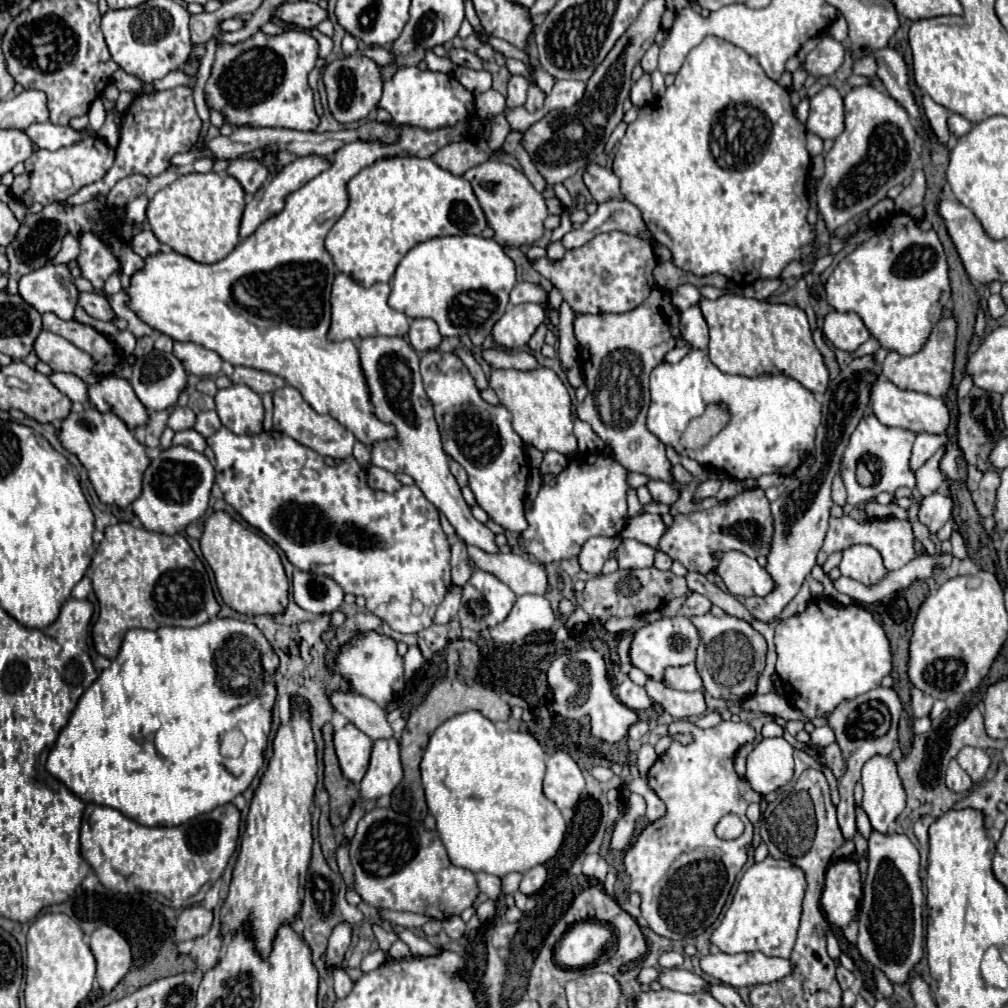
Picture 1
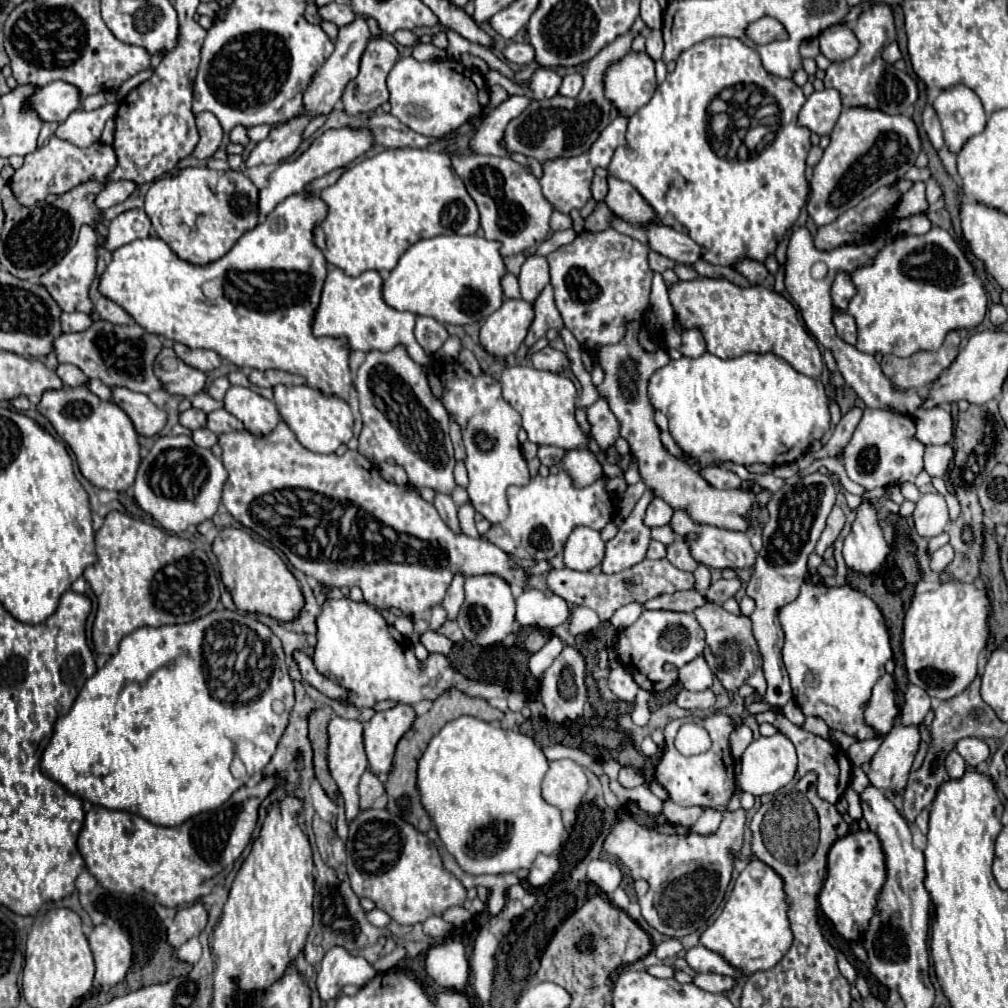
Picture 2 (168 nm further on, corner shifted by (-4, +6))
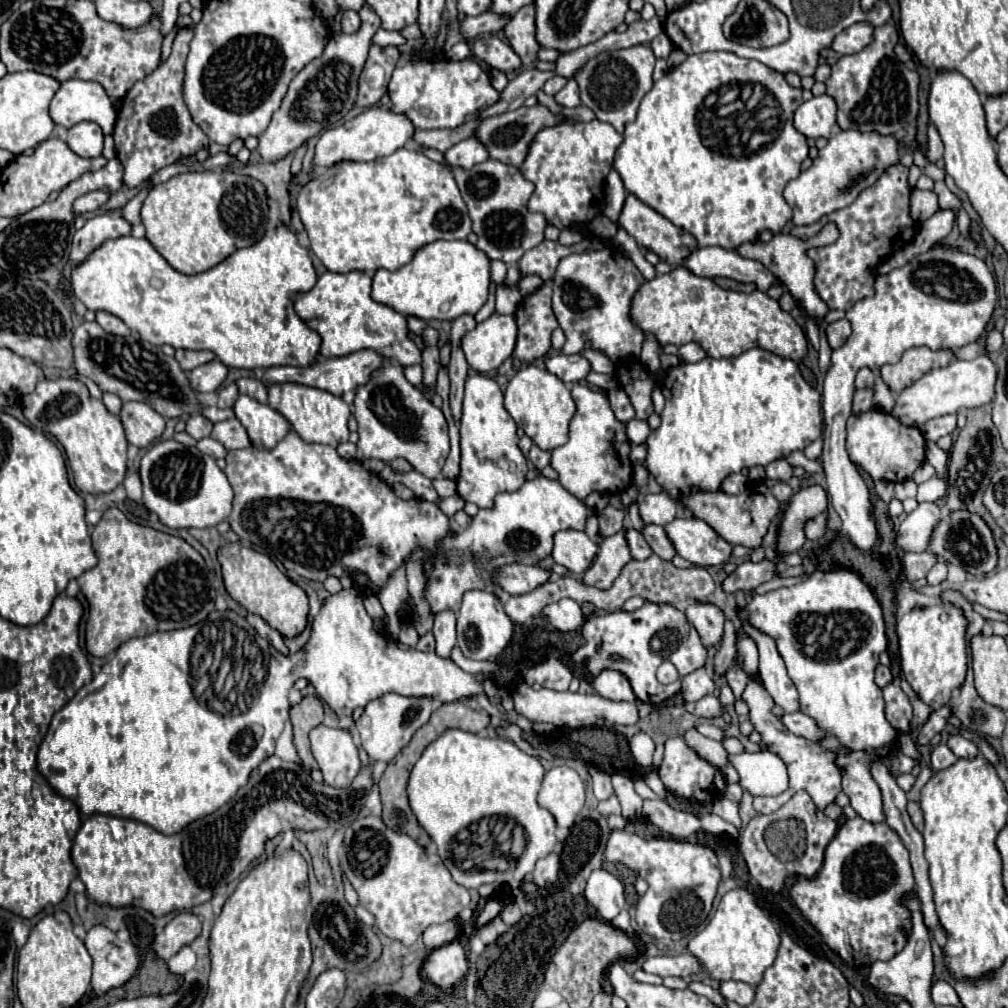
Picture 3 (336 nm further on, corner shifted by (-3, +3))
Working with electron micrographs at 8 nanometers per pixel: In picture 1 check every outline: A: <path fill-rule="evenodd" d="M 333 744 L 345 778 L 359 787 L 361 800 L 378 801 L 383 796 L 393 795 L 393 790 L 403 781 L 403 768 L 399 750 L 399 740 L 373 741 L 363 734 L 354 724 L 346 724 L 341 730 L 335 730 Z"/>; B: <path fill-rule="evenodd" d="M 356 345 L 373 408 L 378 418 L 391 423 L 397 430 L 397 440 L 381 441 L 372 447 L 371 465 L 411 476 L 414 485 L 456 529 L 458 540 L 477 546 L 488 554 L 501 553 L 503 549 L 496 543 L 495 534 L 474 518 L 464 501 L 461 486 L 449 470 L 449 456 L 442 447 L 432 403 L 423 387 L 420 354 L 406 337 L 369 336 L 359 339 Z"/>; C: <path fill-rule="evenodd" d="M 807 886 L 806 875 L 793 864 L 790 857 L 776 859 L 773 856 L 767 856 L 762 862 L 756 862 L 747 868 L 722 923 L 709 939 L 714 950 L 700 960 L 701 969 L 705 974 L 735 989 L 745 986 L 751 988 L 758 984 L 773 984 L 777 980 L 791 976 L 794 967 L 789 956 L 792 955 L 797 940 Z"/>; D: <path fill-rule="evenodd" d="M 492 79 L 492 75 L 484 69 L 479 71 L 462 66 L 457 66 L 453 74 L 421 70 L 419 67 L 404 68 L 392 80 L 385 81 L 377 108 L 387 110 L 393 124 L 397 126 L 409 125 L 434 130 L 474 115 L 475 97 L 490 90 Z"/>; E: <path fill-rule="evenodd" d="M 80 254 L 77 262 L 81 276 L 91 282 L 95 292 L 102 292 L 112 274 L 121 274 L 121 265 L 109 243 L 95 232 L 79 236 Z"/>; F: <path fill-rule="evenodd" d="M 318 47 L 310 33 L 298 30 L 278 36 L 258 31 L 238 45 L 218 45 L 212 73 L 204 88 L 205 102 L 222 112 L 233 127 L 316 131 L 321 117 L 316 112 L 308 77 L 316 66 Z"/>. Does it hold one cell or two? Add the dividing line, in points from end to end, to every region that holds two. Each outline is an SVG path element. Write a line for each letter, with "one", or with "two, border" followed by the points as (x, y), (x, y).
A: two, border (374, 741), (371, 747), (368, 767), (359, 781), (359, 786)
B: one
C: two, border (714, 950), (718, 949), (728, 954), (758, 950), (766, 955), (788, 958)
D: two, border (452, 75), (464, 86), (475, 96)
E: one
F: one

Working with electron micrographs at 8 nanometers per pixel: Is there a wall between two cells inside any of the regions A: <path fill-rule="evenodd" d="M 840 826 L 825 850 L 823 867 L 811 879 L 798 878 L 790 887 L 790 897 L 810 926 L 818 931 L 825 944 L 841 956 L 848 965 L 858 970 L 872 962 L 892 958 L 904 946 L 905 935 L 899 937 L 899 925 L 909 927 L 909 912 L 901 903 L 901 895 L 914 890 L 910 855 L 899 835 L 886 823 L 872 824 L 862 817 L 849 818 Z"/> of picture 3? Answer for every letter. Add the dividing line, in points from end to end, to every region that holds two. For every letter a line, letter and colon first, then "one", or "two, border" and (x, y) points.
A: one

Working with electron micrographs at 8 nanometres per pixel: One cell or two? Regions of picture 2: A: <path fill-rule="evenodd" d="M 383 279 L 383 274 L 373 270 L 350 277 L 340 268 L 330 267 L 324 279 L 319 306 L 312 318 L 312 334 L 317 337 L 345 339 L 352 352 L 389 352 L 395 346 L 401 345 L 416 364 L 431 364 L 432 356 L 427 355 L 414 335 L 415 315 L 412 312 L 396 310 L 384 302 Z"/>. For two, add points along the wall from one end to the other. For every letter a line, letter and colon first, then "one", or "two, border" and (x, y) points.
A: one

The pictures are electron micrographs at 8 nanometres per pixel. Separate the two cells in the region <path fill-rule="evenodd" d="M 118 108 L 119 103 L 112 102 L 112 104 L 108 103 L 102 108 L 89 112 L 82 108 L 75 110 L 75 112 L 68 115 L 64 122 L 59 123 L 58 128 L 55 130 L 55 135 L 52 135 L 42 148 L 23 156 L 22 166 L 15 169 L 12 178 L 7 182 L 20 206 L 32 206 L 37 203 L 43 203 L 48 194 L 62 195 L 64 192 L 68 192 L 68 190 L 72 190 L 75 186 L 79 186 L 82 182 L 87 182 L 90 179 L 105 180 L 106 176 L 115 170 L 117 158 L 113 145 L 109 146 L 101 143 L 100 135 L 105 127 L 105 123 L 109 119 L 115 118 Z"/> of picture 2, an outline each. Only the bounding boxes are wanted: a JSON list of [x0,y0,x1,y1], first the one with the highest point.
[[55,102,119,148],[7,135,117,206]]

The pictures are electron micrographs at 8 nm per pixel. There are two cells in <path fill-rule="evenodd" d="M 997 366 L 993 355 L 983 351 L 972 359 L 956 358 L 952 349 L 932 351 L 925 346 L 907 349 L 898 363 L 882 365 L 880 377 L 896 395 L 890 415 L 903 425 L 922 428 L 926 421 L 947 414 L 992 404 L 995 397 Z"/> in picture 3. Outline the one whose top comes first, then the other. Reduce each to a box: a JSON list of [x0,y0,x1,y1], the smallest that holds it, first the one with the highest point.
[[880,346,956,395],[890,351,997,428]]

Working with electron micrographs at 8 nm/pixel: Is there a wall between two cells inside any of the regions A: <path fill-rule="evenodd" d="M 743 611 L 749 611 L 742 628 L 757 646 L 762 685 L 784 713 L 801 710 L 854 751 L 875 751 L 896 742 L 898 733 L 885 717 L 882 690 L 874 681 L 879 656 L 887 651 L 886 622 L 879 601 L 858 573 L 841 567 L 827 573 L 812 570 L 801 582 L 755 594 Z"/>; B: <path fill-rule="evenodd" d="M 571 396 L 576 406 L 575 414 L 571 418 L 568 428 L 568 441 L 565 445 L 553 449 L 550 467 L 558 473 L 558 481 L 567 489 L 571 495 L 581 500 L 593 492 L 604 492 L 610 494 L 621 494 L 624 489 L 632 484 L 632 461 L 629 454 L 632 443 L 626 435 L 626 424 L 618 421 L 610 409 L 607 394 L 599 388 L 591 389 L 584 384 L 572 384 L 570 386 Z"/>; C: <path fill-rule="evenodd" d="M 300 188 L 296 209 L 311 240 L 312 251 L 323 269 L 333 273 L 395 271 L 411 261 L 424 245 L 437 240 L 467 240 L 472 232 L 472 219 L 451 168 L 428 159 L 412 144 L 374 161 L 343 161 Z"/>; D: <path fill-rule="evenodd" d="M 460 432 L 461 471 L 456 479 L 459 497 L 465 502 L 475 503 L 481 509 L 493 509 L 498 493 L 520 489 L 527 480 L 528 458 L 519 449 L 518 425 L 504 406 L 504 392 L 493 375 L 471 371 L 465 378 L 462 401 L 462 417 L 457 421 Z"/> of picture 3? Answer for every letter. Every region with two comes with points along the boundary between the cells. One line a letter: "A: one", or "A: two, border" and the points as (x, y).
A: two, border (745, 620), (766, 632), (774, 640), (786, 666), (788, 677), (797, 691), (800, 709)
B: one
C: one
D: one

